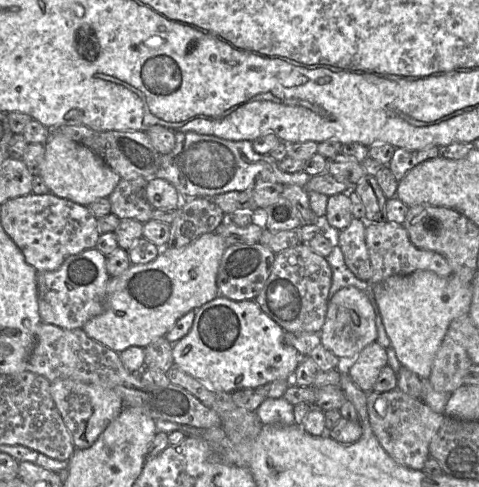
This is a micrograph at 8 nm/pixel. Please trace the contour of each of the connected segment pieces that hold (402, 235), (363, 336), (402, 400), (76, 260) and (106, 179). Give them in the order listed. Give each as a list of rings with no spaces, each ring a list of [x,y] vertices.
[[[378,222],[366,224],[366,245],[372,265],[372,277],[368,280],[372,285],[394,275],[407,275],[417,270],[427,270],[441,277],[453,274],[448,261],[435,251],[415,246],[403,224],[396,222]]]
[[[348,286],[338,290],[328,301],[324,325],[320,331],[321,344],[341,362],[352,361],[367,345],[376,342],[375,309],[366,292]]]
[[[398,387],[383,393],[374,390],[367,393],[367,407],[372,431],[389,456],[402,466],[423,470],[425,462],[430,457],[429,445],[446,415],[434,412],[421,399],[409,396]]]
[[[96,248],[69,256],[55,271],[37,273],[38,308],[42,322],[72,330],[83,326],[105,310],[110,275],[107,257]]]
[[[59,131],[52,132],[44,146],[45,156],[39,176],[50,192],[58,197],[87,207],[97,199],[109,197],[121,180],[119,174],[112,170],[100,156]]]

